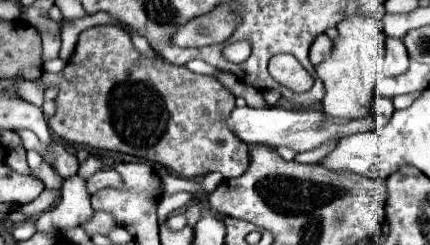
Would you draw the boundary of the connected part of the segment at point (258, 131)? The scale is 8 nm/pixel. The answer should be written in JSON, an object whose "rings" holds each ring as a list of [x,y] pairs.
{"rings":[[[235,107],[229,117],[225,119],[225,127],[231,129],[231,133],[235,133],[243,143],[247,145],[269,145],[269,147],[281,147],[287,145],[291,149],[295,149],[297,153],[309,151],[319,147],[321,143],[339,137],[339,135],[351,135],[351,133],[359,133],[359,131],[369,131],[369,129],[377,129],[383,123],[387,123],[387,119],[355,119],[349,121],[345,125],[325,125],[323,123],[325,113],[323,111],[293,111],[293,109],[283,109],[283,107],[265,107],[265,109],[253,109],[253,107]]]}

